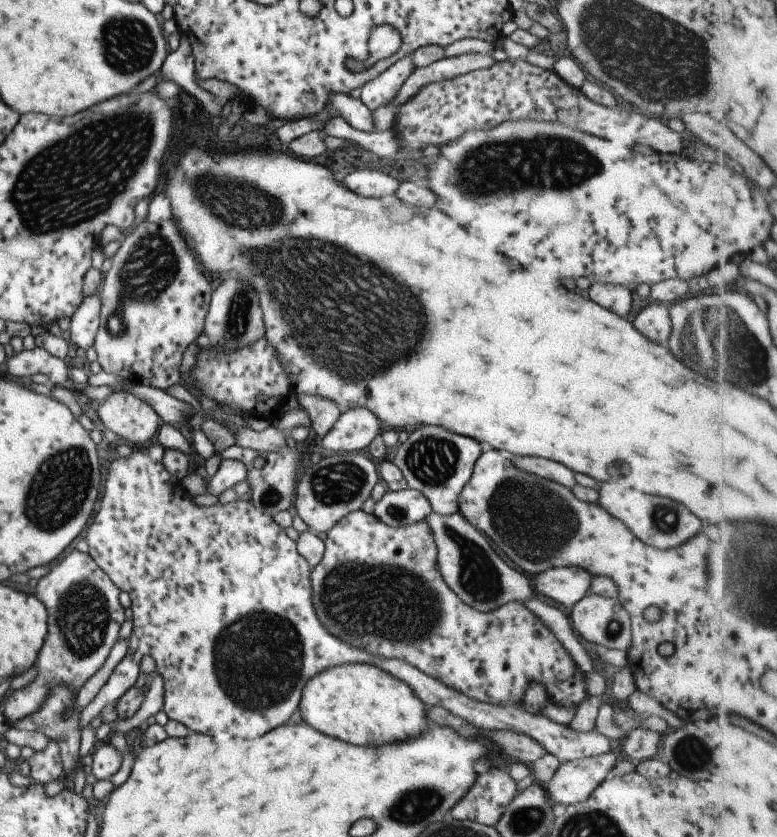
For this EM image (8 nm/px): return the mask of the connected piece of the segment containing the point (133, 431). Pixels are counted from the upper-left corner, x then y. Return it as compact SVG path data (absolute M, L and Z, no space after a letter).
M113 391L105 397L97 416L106 430L125 439L131 447L145 448L161 422L149 404L129 391Z

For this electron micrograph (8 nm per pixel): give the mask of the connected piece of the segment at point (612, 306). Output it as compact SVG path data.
M591 284L589 286L589 298L599 304L601 308L605 310L611 310L615 312L617 316L625 318L629 308L631 308L631 294L627 287L623 285L612 285L612 284Z

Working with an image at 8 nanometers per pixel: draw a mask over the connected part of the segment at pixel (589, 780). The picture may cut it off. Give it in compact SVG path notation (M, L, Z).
M615 750L560 763L554 775L543 785L551 804L567 806L585 800L609 775L620 756Z

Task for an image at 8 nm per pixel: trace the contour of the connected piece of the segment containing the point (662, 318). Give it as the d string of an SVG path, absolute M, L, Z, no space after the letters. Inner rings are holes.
M651 303L639 311L633 318L633 328L643 332L645 338L653 342L665 342L670 331L670 320L667 309L661 304Z

